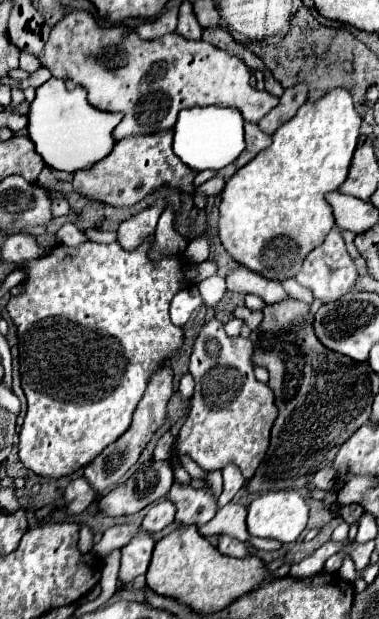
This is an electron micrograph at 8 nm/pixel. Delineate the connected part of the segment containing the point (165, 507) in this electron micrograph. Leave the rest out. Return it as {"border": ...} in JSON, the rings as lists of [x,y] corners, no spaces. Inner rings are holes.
{"border":[[[169,500],[157,502],[157,504],[153,504],[149,508],[149,512],[147,512],[141,528],[147,530],[147,532],[159,532],[165,526],[169,526],[173,522],[173,518],[175,518],[175,506]]]}

